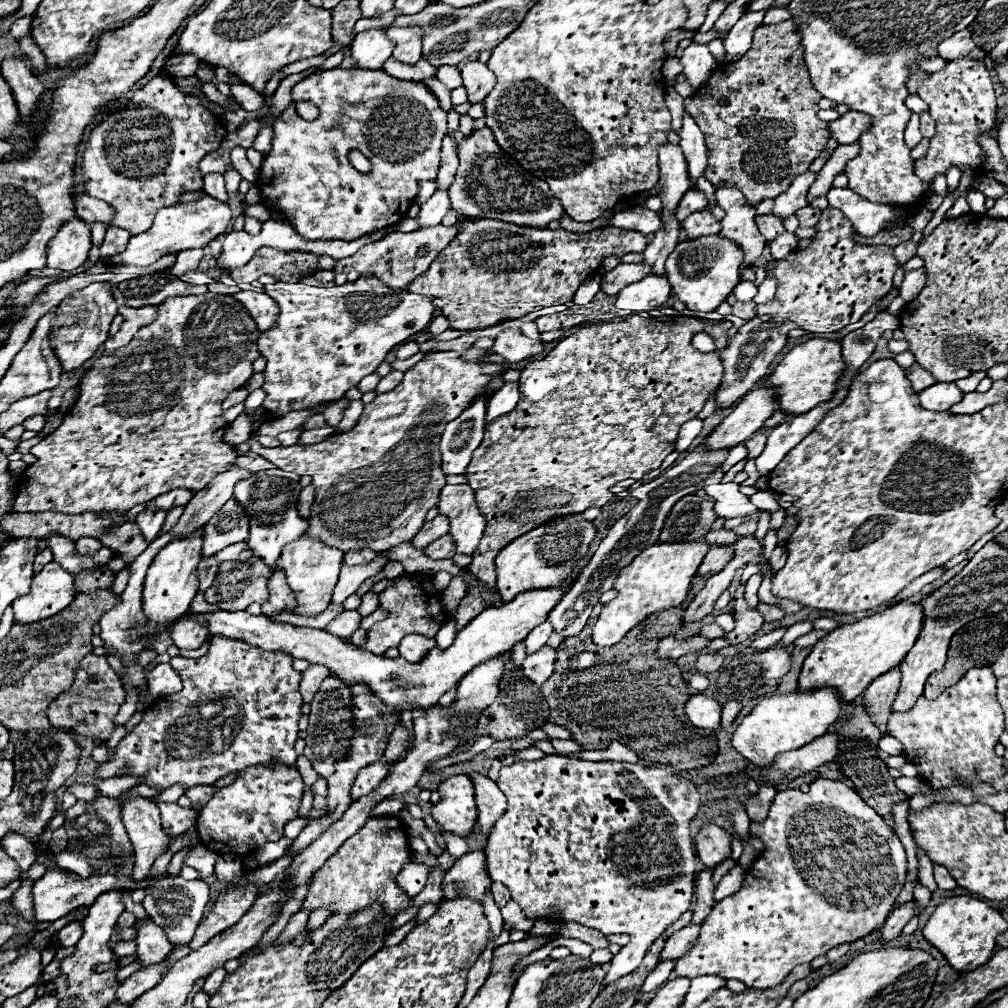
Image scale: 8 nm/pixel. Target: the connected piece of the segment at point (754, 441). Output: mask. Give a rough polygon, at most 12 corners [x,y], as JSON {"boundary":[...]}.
{"boundary":[[757,432],[745,442],[749,458],[757,458],[767,440],[765,432]]}

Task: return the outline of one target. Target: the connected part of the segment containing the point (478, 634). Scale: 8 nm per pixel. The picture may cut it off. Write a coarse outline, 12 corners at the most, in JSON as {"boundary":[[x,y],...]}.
{"boundary":[[577,580],[523,592],[423,662],[373,656],[249,612],[193,614],[211,636],[325,664],[399,716],[431,708],[479,662],[541,624]]}

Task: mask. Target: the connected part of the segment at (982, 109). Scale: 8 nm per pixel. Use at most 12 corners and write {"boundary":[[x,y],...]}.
{"boundary":[[985,62],[929,74],[917,94],[937,126],[915,160],[925,194],[951,166],[981,170],[995,128]]}

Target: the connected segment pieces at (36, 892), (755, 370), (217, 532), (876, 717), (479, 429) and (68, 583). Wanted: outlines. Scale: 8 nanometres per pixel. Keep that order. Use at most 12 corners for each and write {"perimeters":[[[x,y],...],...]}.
{"perimeters":[[[49,868],[33,882],[37,922],[55,922],[131,876]],[[743,324],[721,352],[715,412],[765,378],[787,344],[787,326]],[[229,500],[203,526],[203,556],[249,540],[249,518]],[[901,672],[873,680],[863,692],[865,710],[881,734],[889,734]],[[475,400],[441,436],[443,474],[465,474],[485,430]],[[57,562],[13,602],[15,622],[55,616],[75,600],[73,576]]]}

